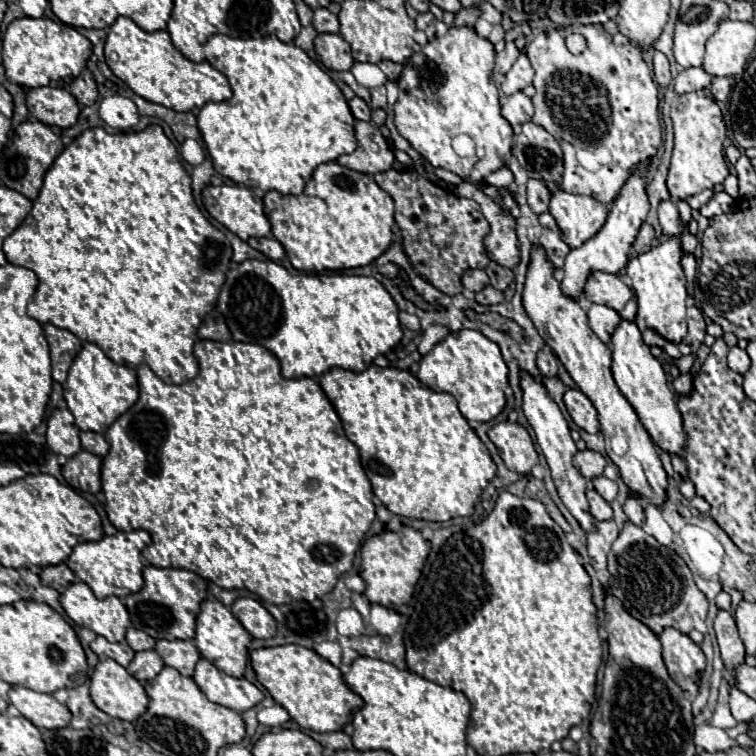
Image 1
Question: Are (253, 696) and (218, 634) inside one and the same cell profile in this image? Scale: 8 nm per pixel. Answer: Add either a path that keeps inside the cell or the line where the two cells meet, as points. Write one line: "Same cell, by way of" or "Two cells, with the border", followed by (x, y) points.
Two cells, with the border (201, 657), (206, 658), (208, 662), (212, 662), (214, 666), (223, 670), (226, 674), (234, 676), (234, 678), (244, 677)

